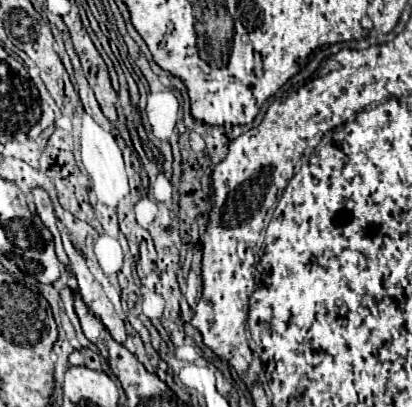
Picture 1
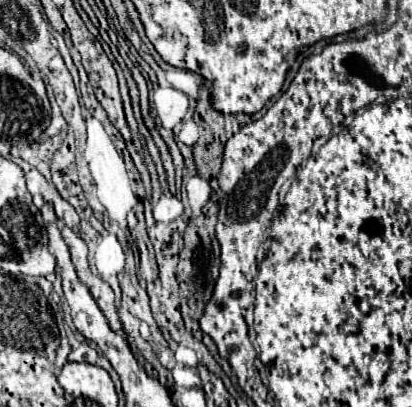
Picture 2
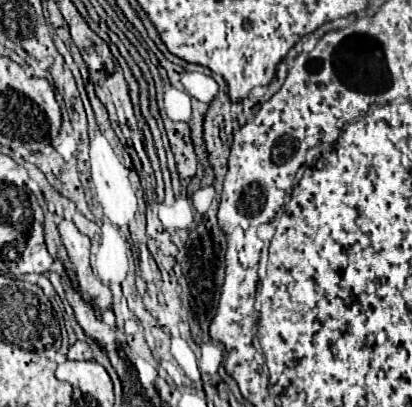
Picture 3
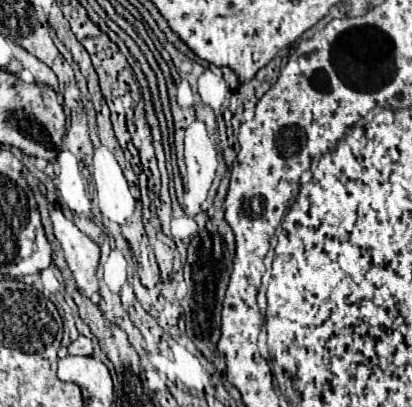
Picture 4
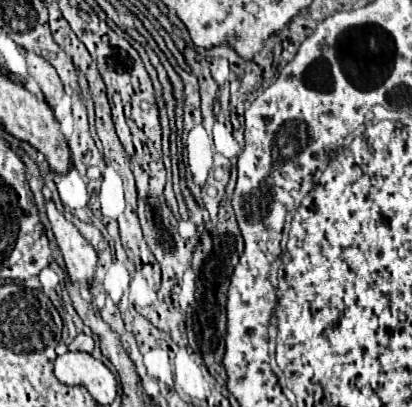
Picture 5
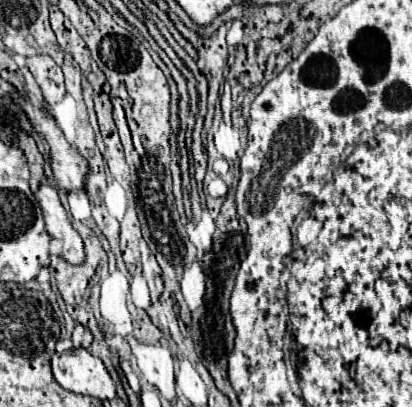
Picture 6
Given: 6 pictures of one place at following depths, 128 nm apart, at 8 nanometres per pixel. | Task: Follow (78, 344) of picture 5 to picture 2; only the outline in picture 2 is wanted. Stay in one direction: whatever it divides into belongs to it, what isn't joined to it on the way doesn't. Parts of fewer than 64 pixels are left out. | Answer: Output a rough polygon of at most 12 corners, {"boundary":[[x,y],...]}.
{"boundary":[[80,344],[68,354],[68,362],[96,362],[96,350]]}

